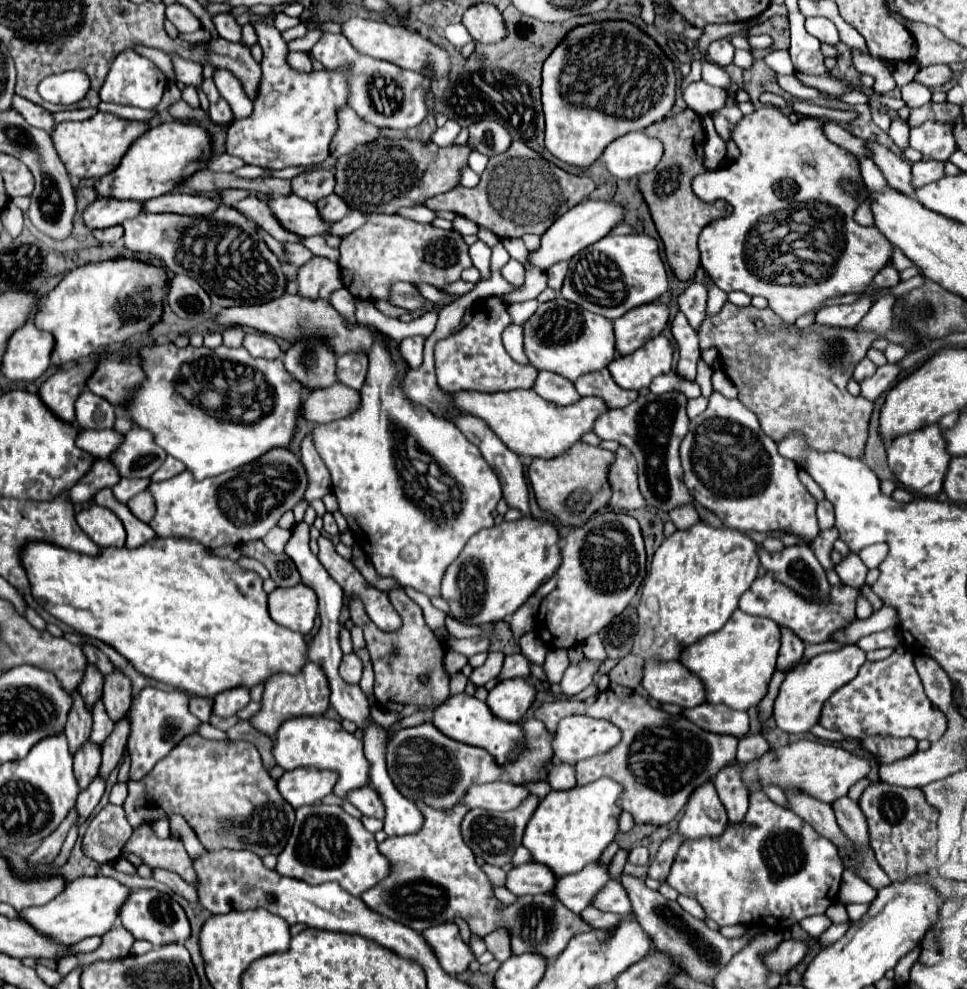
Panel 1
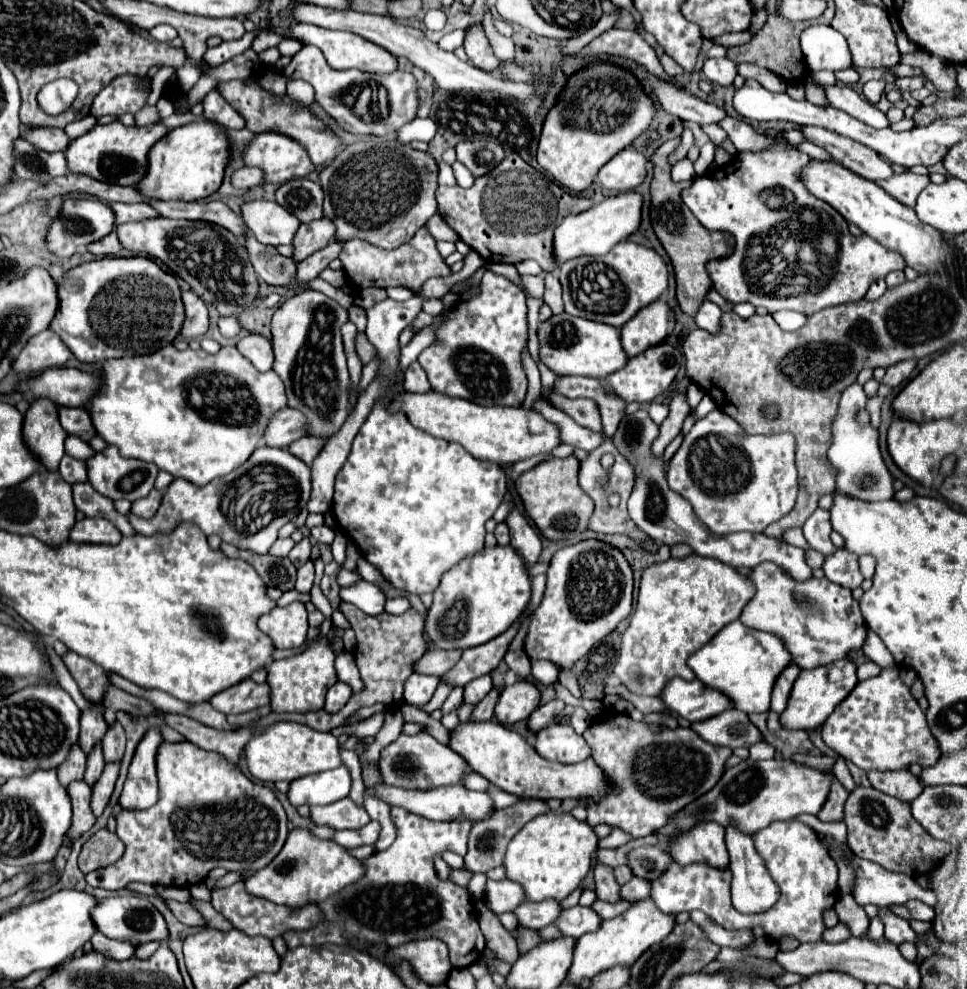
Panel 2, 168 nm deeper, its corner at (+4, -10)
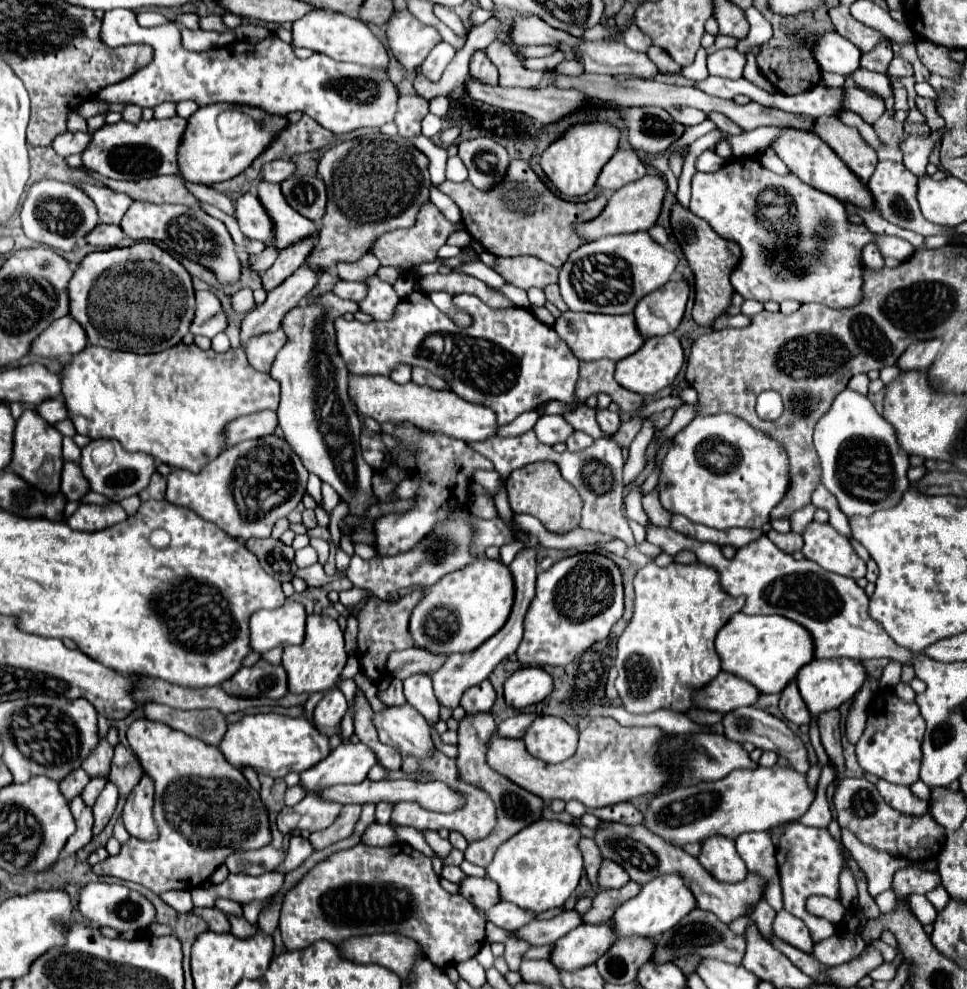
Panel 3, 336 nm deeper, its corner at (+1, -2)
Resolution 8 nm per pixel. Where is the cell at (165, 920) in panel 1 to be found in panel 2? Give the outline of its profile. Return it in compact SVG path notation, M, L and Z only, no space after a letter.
M115 895L115 897L105 897L105 899L97 901L95 911L91 911L91 919L95 919L95 929L109 939L129 941L135 947L149 943L149 941L159 941L159 943L167 941L167 923L165 923L163 915L147 899L149 897Z

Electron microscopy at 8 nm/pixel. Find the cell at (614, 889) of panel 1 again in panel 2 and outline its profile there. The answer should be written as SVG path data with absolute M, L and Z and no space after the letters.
M571 907L571 909L565 909L559 919L555 921L555 927L561 931L561 935L567 935L567 937L579 937L579 935L585 935L589 931L595 931L599 929L601 925L601 919L599 915L591 909L591 907Z

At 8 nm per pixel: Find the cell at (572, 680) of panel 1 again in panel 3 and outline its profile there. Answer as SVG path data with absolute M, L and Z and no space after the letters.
M520 713L520 715L514 715L514 717L510 717L510 719L506 719L504 723L498 725L498 735L518 739L518 737L522 737L526 733L526 729L534 723L536 717L538 717L538 713Z

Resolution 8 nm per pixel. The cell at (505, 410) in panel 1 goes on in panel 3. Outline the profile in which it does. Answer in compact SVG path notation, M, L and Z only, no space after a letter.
M350 375L350 397L358 405L358 411L364 417L372 417L378 423L384 421L410 421L422 429L434 429L442 433L450 433L450 437L462 439L466 443L486 441L496 437L498 421L490 407L482 407L476 403L468 403L460 395L450 389L438 391L426 385L418 385L414 381L398 385L390 377L376 375L376 377L356 377Z

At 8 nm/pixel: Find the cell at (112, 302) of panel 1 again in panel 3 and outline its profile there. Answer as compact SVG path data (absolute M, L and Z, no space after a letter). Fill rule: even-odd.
M140 241L132 247L106 249L88 253L76 267L70 285L70 317L82 325L88 341L98 347L134 353L158 353L182 341L194 317L194 289L188 271L158 245ZM96 285L96 307L92 307L92 291Z

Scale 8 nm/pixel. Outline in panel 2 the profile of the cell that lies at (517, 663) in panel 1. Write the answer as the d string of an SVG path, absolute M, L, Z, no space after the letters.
M491 689L491 693L481 703L475 705L469 721L489 721L489 719L493 719L493 709L495 709L497 699L499 699L499 691Z

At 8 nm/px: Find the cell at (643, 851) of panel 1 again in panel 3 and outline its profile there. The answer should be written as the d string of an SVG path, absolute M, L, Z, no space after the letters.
M606 859L602 863L602 867L600 867L600 887L602 889L608 889L608 887L618 889L618 887L626 885L628 881L630 881L630 877L624 871L624 867L620 867L618 863L614 863L610 859Z

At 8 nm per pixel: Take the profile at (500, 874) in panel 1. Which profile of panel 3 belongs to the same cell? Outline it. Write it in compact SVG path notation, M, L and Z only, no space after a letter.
M424 831L424 835L426 835L428 845L434 849L434 853L436 853L436 855L440 855L440 859L444 861L444 859L446 859L446 855L452 851L452 843L450 843L450 841L446 841L446 839L442 839L436 831Z

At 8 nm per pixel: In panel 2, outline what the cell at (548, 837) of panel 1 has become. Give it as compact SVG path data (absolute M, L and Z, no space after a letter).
M545 813L531 819L511 839L503 859L503 867L507 879L523 887L525 901L563 901L569 893L579 887L581 879L591 869L591 859L595 851L597 835L593 833L593 827L589 823L577 821L571 813Z

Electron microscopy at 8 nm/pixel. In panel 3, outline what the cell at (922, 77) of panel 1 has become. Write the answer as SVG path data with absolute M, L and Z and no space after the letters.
M892 59L892 63L890 63L890 67L888 67L888 73L892 75L892 77L896 77L896 79L900 79L900 77L912 77L914 75L914 71L912 71L912 65L908 63L908 61L904 61L904 59Z

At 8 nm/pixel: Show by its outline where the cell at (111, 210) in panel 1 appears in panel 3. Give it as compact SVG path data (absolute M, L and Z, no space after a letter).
M60 181L34 183L22 205L20 219L26 237L60 251L72 251L78 239L86 237L100 223L94 201L80 187L74 187L70 183L60 183Z

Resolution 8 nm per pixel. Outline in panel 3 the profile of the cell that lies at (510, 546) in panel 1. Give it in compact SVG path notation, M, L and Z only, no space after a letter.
M480 557L434 583L410 617L416 647L432 653L468 653L498 633L514 605L514 577L500 559Z

